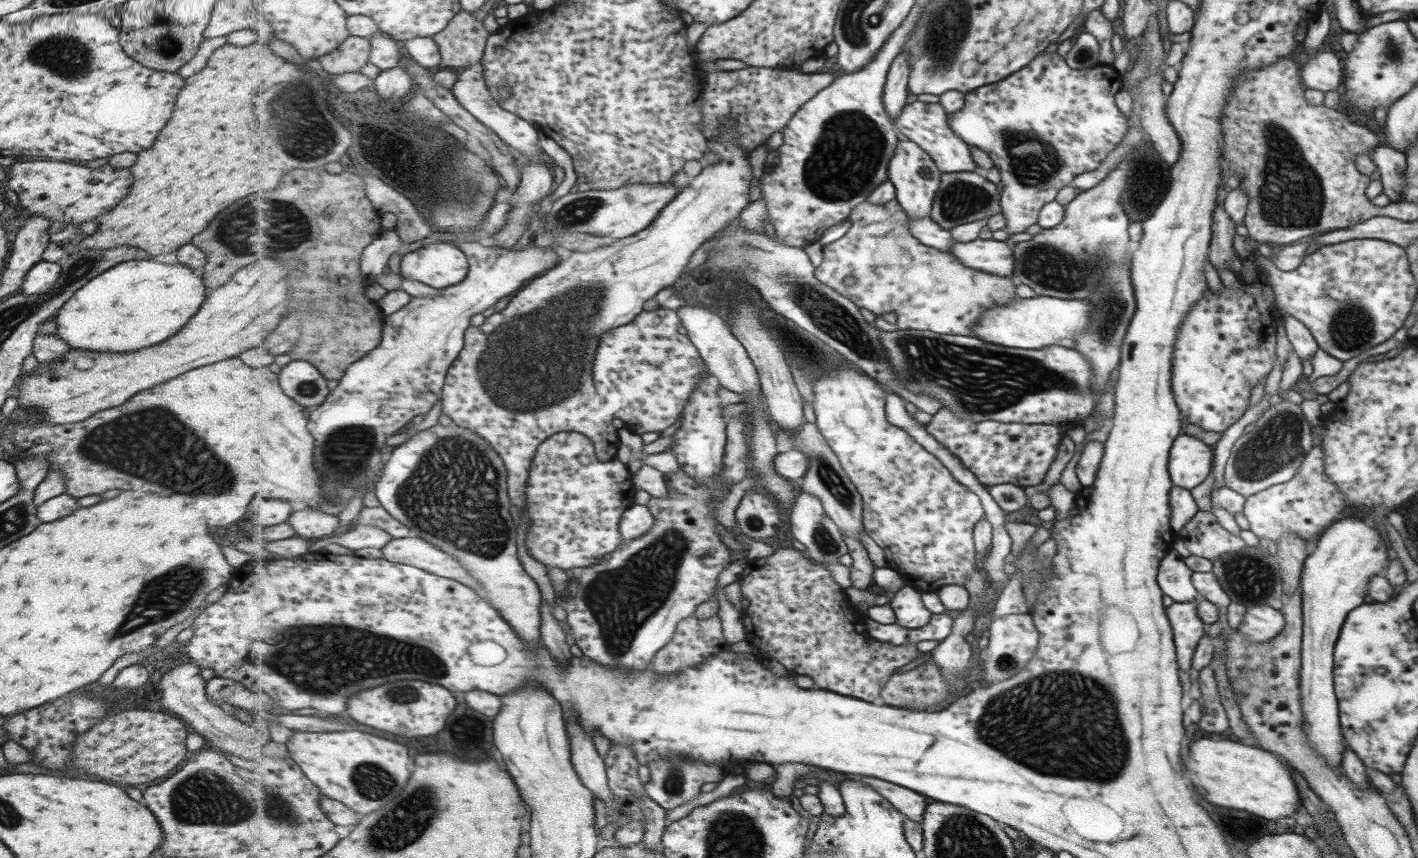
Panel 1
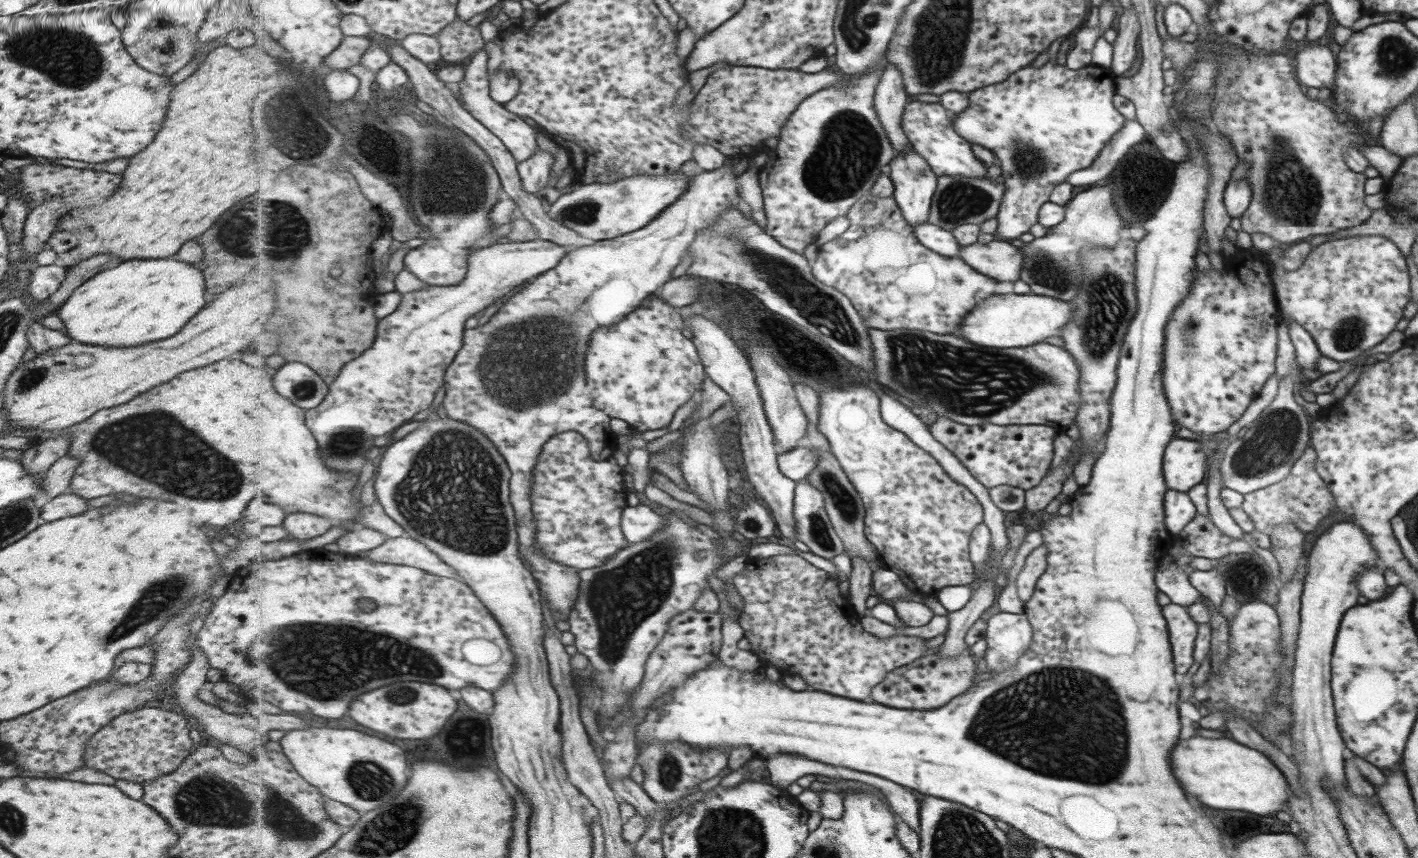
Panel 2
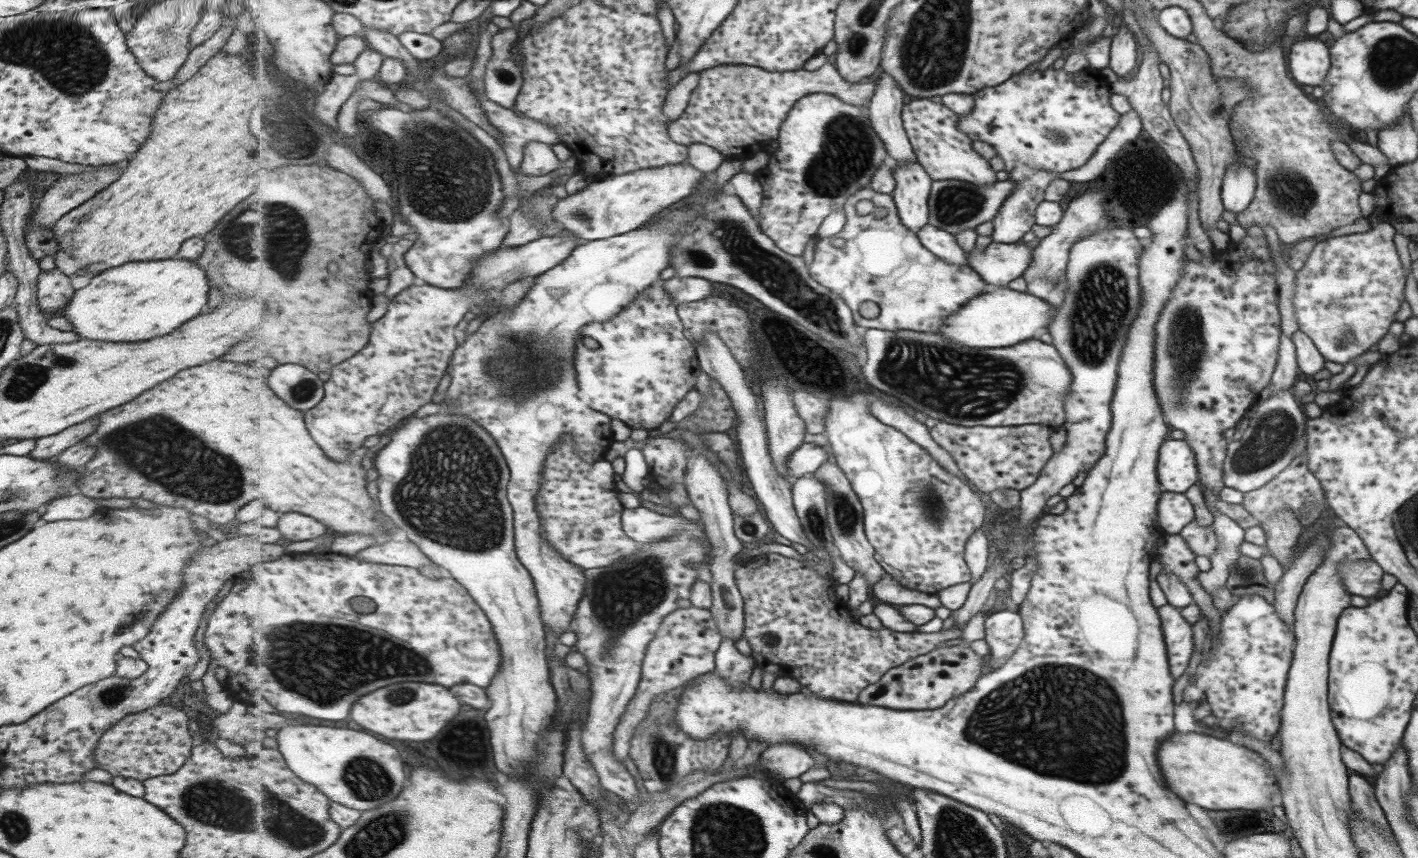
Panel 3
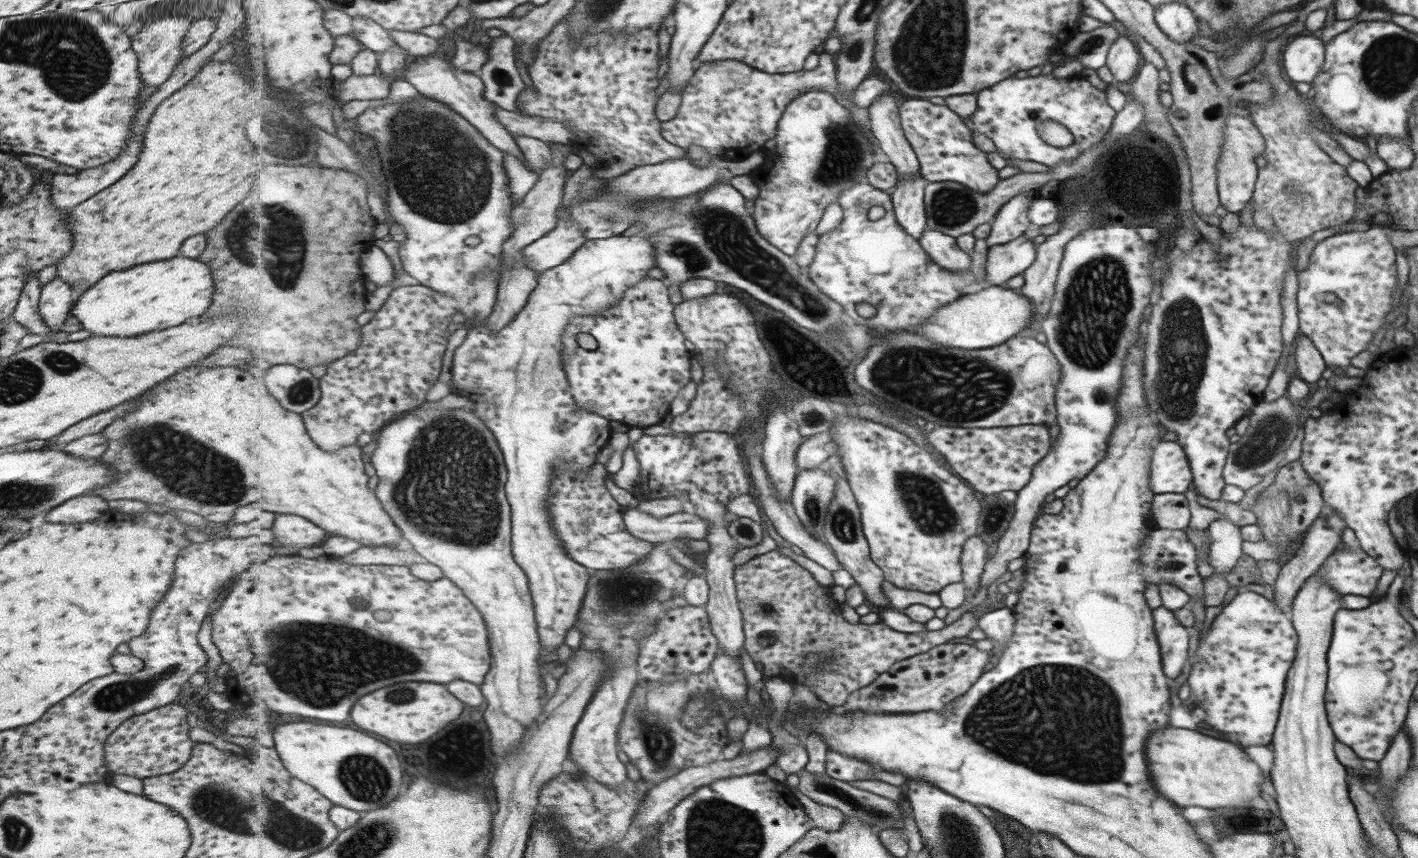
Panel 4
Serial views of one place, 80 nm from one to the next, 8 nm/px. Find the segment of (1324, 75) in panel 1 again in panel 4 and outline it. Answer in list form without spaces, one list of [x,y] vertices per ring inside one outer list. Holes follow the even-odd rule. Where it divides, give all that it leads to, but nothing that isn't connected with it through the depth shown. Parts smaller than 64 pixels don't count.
[[[1314,33],[1313,38],[1309,34],[1295,36],[1282,54],[1287,78],[1310,83],[1323,68],[1324,57],[1325,44],[1320,38],[1317,40],[1317,34]]]

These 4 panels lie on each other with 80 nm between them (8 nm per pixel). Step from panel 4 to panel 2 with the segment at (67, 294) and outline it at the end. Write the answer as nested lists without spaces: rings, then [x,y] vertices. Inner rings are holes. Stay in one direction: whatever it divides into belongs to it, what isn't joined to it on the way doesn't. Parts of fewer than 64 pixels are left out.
[[[53,264],[35,267],[28,276],[26,292],[35,301],[48,299],[50,294],[59,288],[63,278],[65,278],[63,267]]]

